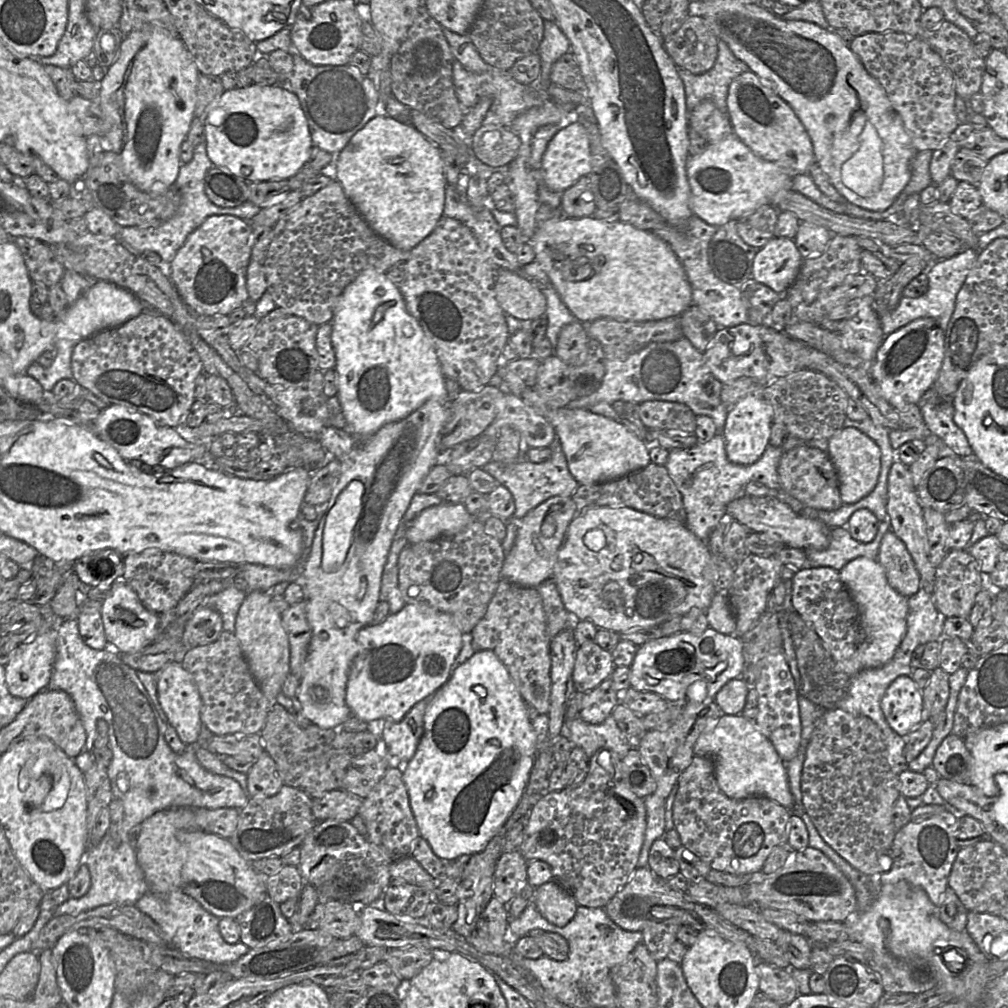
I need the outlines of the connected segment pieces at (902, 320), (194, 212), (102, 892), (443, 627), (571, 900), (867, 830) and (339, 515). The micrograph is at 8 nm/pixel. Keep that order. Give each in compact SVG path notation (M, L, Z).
M963 247L962 251L954 257L936 261L928 273L928 291L918 298L902 296L896 308L880 318L885 336L913 320L924 317L935 319L939 327L945 331L955 309L957 294L974 267L978 253L975 249Z
M203 126L203 135L201 143L195 147L193 158L189 163L181 164L179 175L175 182L174 187L178 189L181 194L181 203L176 214L171 217L166 222L162 223L157 227L120 227L118 231L118 237L121 241L127 242L130 246L138 250L139 254L143 254L146 251L154 251L160 255L162 260L166 263L171 263L175 258L177 251L183 246L187 237L197 229L209 216L211 215L233 215L238 218L241 218L247 222L251 222L253 217L258 214L260 207L253 204L252 202L245 202L244 204L237 207L219 207L212 203L208 196L205 193L205 177L207 172L214 166L207 155L207 143L204 135L204 126Z
M108 831L103 838L86 851L85 861L90 872L90 887L80 898L69 898L58 905L54 911L55 916L62 914L77 915L80 912L108 904L135 905L147 892L148 885L144 874L136 859L134 841L116 841Z
M406 604L382 623L362 628L357 636L359 651L353 660L346 688L346 704L352 715L370 723L401 721L419 701L431 697L451 676L464 643L464 634L451 615L418 604Z
M555 880L536 888L534 903L539 913L558 927L566 926L578 908L574 896Z
M839 708L823 710L815 722L811 738L806 749L801 776L801 791L804 812L809 815L822 839L843 859L845 859L856 870L868 876L873 874L882 874L891 870L893 865L891 847L897 832L893 823L892 809L896 800L900 796L899 775L894 773L889 765L887 760L887 749L882 732L874 721L866 716L852 715Z
M352 480L328 512L323 535L322 568L336 571L342 565L351 544L364 494L364 484Z

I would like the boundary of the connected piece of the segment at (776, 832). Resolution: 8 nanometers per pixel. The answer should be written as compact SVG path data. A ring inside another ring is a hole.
M695 755L678 778L678 787L674 828L682 845L712 869L734 875L761 872L772 849L788 840L791 812L767 797L728 798L718 786L713 761L708 757Z

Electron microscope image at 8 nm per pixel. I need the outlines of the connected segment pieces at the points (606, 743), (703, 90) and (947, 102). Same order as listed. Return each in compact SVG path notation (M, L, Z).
M612 714L600 724L590 724L579 716L564 721L561 735L582 748L589 758L601 748L611 749L621 758L631 749L630 738L619 729Z
M719 41L717 59L707 72L692 74L678 68L678 75L685 87L688 113L704 100L712 101L718 109L727 113L729 86L736 77L747 71L750 71L748 66L723 41Z
M899 32L866 33L854 37L849 47L866 71L885 90L893 107L901 116L914 148L918 152L941 148L959 124L955 113L954 81L941 57L925 41Z

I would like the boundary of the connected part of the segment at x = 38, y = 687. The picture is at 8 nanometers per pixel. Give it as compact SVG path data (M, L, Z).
M56 628L18 644L5 665L9 693L29 700L47 688L56 658Z

